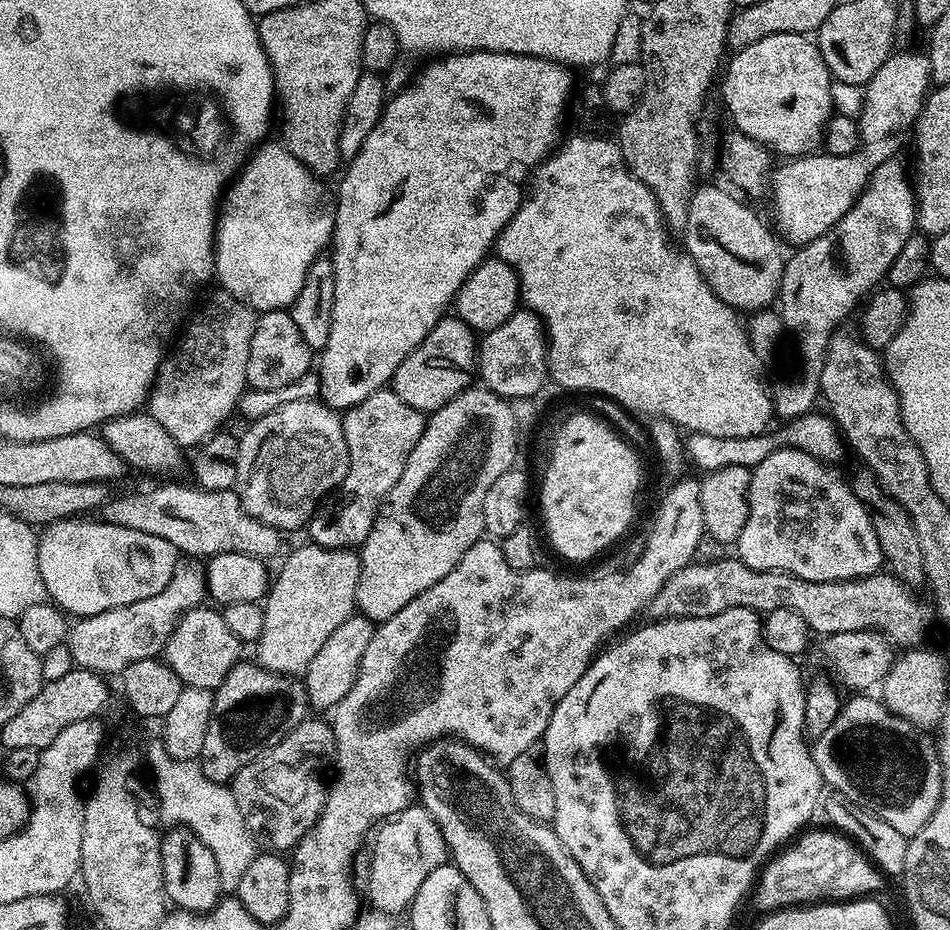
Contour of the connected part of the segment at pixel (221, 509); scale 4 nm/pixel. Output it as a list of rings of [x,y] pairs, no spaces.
[[[160,484],[145,492],[128,492],[125,496],[113,495],[102,509],[105,521],[114,526],[126,526],[126,530],[142,530],[142,534],[154,534],[154,538],[166,538],[175,546],[177,553],[188,558],[207,558],[237,552],[261,558],[269,558],[280,548],[281,529],[271,528],[266,522],[254,518],[240,505],[240,495],[233,489],[208,492],[199,486],[187,488],[184,484]]]

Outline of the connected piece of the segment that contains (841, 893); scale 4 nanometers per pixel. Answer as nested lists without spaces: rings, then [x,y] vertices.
[[[836,830],[829,831],[805,831],[763,865],[754,884],[756,908],[760,914],[821,902],[847,902],[876,894],[872,892],[883,886],[886,880],[880,868],[874,866],[872,860],[848,836]]]

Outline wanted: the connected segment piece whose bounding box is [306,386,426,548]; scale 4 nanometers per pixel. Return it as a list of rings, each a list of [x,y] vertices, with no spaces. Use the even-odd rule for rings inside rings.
[[[385,386],[358,402],[358,406],[347,409],[342,419],[348,469],[338,489],[340,509],[335,512],[332,508],[321,507],[306,525],[307,539],[323,548],[352,548],[368,535],[384,495],[398,478],[402,478],[406,458],[410,458],[410,450],[414,450],[422,434],[426,416],[414,410],[414,406],[406,406],[391,387]]]

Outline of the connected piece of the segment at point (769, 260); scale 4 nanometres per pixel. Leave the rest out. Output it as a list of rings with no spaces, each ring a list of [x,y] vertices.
[[[704,184],[701,188],[699,185],[690,198],[690,214],[686,214],[686,226],[682,230],[682,248],[722,302],[735,308],[737,313],[751,314],[771,309],[777,303],[786,251],[781,237],[771,227],[768,229],[759,214],[736,196],[716,184]]]

